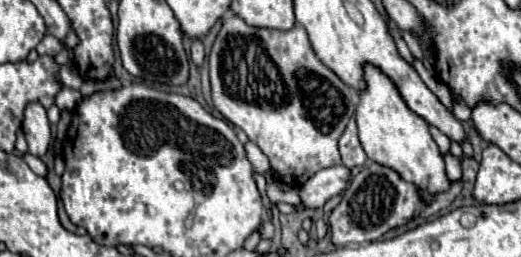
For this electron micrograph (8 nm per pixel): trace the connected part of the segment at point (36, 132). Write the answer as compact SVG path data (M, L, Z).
M38 101L26 105L24 119L22 119L22 131L28 141L28 151L36 157L42 157L48 151L52 131L50 131L50 123L46 117L46 109Z

